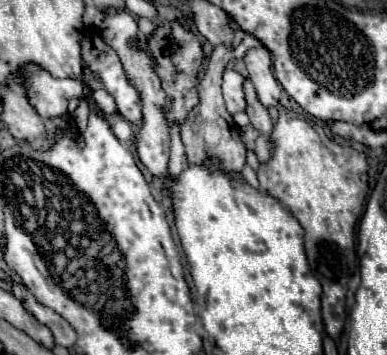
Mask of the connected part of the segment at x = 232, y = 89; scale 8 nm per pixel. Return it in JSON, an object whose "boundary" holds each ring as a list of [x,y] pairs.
{"boundary":[[[230,67],[222,75],[222,95],[224,95],[224,101],[226,101],[226,109],[232,115],[246,109],[242,81],[244,81],[244,77],[240,73],[236,73],[234,69],[230,69]]]}

